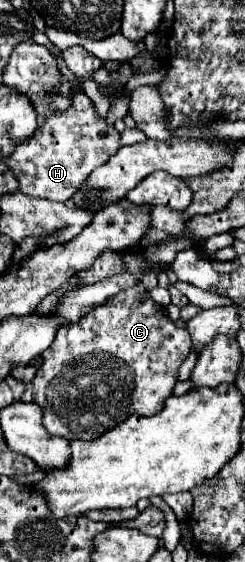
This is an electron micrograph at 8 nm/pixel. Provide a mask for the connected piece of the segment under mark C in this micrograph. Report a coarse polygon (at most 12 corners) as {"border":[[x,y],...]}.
{"border":[[143,284],[59,328],[43,426],[95,440],[153,416],[191,352]]}

